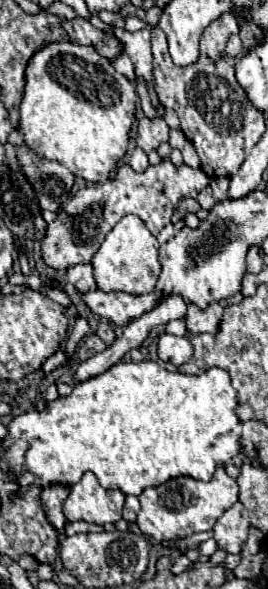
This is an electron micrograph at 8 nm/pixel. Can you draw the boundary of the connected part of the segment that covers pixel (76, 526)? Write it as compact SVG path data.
M67 522L65 526L65 534L67 536L73 536L73 534L79 534L79 532L101 532L103 528L97 526L97 524L87 524L87 522Z

